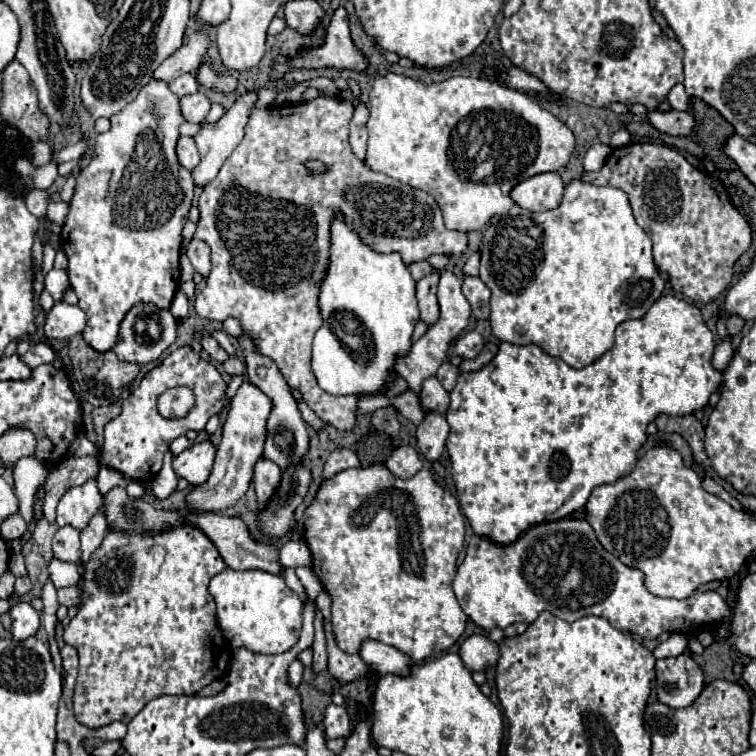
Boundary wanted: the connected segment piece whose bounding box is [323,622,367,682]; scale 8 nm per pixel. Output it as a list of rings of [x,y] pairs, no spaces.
[[[323,622],[323,630],[327,636],[327,654],[329,654],[329,672],[337,682],[353,682],[361,676],[365,676],[367,666],[357,654],[347,654],[343,652],[333,634],[331,622]]]

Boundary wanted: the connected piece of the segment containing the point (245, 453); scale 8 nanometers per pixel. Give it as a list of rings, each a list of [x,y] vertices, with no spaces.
[[[243,382],[237,390],[237,394],[231,398],[229,412],[223,424],[221,442],[217,446],[215,454],[215,466],[209,476],[209,480],[201,486],[195,486],[191,494],[187,494],[187,504],[197,510],[223,510],[233,506],[249,488],[249,482],[253,478],[253,464],[263,454],[263,442],[265,442],[265,420],[269,416],[271,400],[255,388],[251,382]]]

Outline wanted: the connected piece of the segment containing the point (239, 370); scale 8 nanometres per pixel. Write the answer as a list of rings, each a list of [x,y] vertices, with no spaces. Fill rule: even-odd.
[[[237,356],[227,358],[227,360],[223,362],[223,368],[225,368],[225,372],[227,372],[231,378],[245,374],[245,364],[243,364],[243,362],[241,362]]]

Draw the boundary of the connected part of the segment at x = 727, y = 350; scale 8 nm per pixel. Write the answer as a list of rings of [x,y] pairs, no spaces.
[[[729,338],[729,340],[721,342],[721,344],[715,348],[715,352],[713,352],[713,360],[711,360],[713,368],[719,370],[719,372],[723,372],[723,370],[727,368],[729,360],[731,360],[731,354],[733,354],[733,348],[731,348],[731,338]]]

